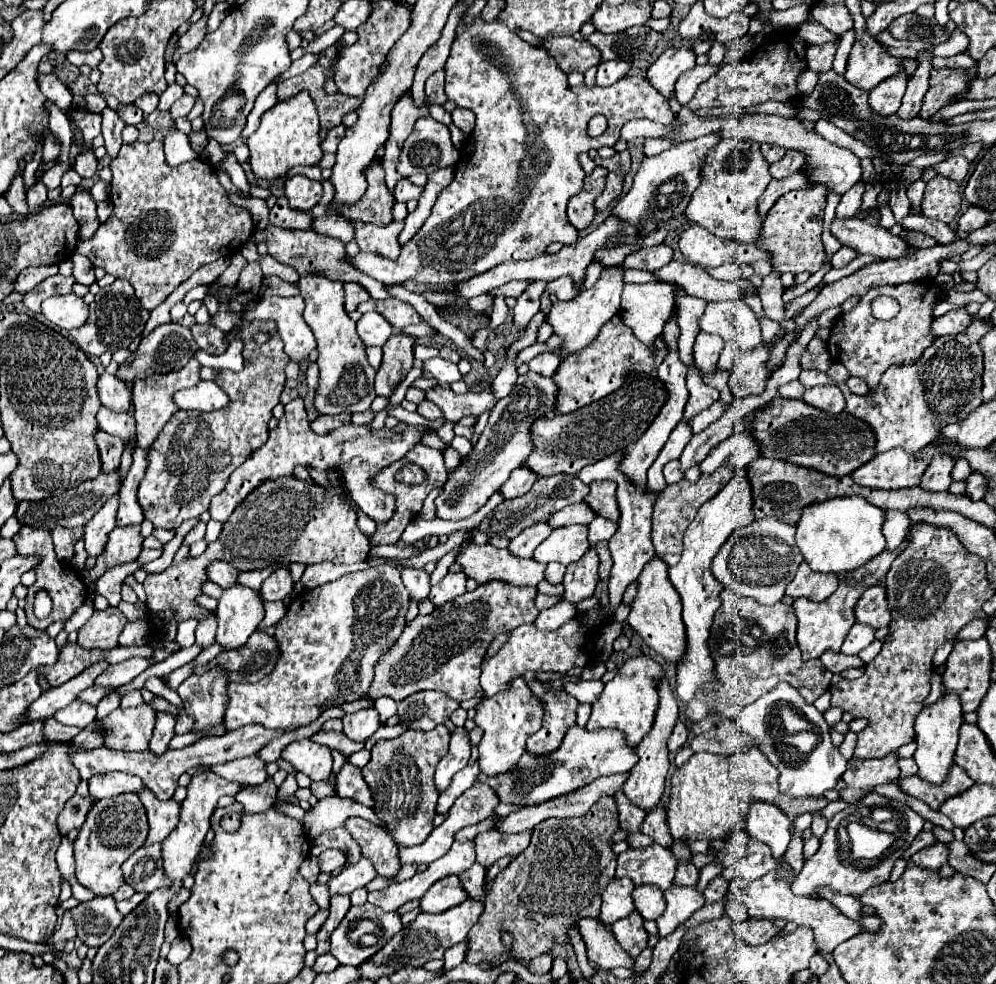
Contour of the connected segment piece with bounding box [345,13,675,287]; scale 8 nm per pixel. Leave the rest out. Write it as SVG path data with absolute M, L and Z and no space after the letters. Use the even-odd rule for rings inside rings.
M465 13L455 29L455 41L445 63L445 89L447 97L455 101L457 107L471 109L475 113L475 129L461 149L455 179L439 193L429 219L423 223L417 235L403 245L397 259L385 259L363 251L359 251L355 257L345 255L345 261L357 271L385 285L417 281L429 287L453 287L497 267L499 263L535 259L543 255L547 245L553 241L561 241L565 245L575 243L579 231L569 223L565 209L567 201L583 187L585 171L581 169L579 155L603 145L613 147L621 137L621 127L631 119L645 117L663 125L669 125L675 119L669 103L645 77L623 77L611 87L569 87L567 75L547 51L521 41L495 19L483 21L481 15L475 15L473 23L467 25L463 17ZM597 113L607 117L609 127L601 137L593 139L587 135L587 123Z

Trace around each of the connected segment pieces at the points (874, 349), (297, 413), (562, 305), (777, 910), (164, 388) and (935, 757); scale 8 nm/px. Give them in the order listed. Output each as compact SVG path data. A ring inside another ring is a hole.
M925 279L915 283L901 283L901 285L885 285L879 289L871 289L867 297L861 297L859 305L851 309L849 313L841 313L835 319L835 325L831 329L831 335L827 339L827 351L833 361L839 361L847 367L847 371L855 377L861 377L869 389L875 389L879 385L881 375L891 365L911 365L917 363L927 345L935 341L935 335L931 333L931 321L933 309L937 303L945 299L945 291L933 281ZM879 295L889 295L899 301L901 309L891 321L881 321L871 315L871 301Z
M297 397L285 405L285 415L279 419L277 429L269 431L267 443L261 449L255 449L255 453L251 453L251 456L231 473L225 489L211 499L209 505L211 519L225 523L233 513L233 509L247 497L247 493L253 491L253 487L261 485L265 477L291 475L295 465L305 465L321 471L337 469L343 475L343 481L349 487L355 505L359 505L359 509L365 515L369 515L375 523L389 521L395 513L395 497L371 485L371 477L375 477L379 469L385 469L393 461L403 459L417 443L421 443L421 437L425 433L429 433L429 429L425 427L407 427L401 433L395 433L393 429L387 427L373 429L369 425L343 425L333 433L321 437L309 429L309 419L303 407L303 399Z
M603 267L597 283L585 291L581 291L577 297L569 301L555 301L553 309L549 313L549 325L555 329L555 335L561 335L565 339L561 357L567 357L571 353L581 351L587 347L599 333L599 329L619 313L619 299L623 291L623 267Z
M767 873L755 881L745 881L741 877L735 877L728 886L728 891L733 894L741 894L743 903L749 909L749 915L755 919L785 919L785 921L795 921L797 925L807 925L815 931L815 943L819 953L823 951L833 951L839 943L847 941L849 937L855 937L861 933L861 925L843 913L839 913L829 901L825 899L809 899L809 897L797 897L789 889L785 881L779 881L775 873Z
M191 359L183 369L173 371L173 373L165 373L165 375L155 375L149 379L137 379L133 383L133 407L135 407L135 421L137 421L137 447L147 449L155 437L159 435L159 431L163 429L163 425L169 421L169 417L173 417L173 413L177 413L177 407L173 403L173 393L185 387L193 387L199 383L199 363L195 359Z
M943 693L935 703L925 705L921 709L921 713L915 719L915 741L917 741L917 751L913 755L913 759L917 761L919 767L919 777L939 785L945 781L949 767L953 765L953 755L955 755L955 747L957 747L957 731L963 723L963 711L961 711L961 703L959 697L955 693Z

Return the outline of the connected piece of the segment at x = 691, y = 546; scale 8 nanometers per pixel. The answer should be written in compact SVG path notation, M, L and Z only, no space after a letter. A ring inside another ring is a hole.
M747 467L735 469L733 479L703 507L699 509L697 517L691 521L691 525L685 531L685 547L681 551L681 559L677 565L669 567L669 579L673 587L677 589L681 601L683 601L683 621L687 627L687 651L683 655L683 665L677 669L677 695L681 701L691 701L695 697L695 691L705 683L713 681L713 659L709 657L707 639L709 629L713 623L713 615L721 605L719 593L723 591L723 585L715 581L709 565L711 559L717 555L721 545L727 541L727 537L743 525L753 523L753 499L751 499L751 483L747 477Z

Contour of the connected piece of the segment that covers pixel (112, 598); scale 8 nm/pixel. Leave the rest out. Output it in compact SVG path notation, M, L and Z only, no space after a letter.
M125 563L125 565L117 565L117 567L111 567L99 581L97 581L97 593L103 595L109 605L117 607L119 601L121 601L121 585L123 585L123 579L127 575L133 575L135 571L139 569L139 563Z

